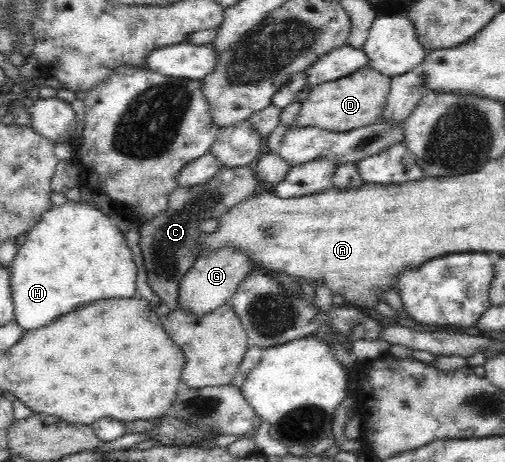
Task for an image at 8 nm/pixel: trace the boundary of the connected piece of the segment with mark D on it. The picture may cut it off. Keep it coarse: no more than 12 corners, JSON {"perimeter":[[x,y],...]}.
{"perimeter":[[370,66],[311,88],[294,124],[332,133],[382,119],[391,78]]}

